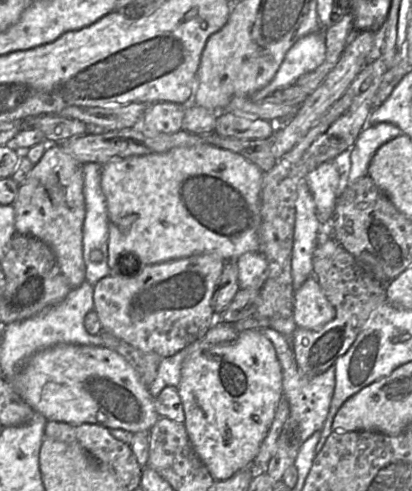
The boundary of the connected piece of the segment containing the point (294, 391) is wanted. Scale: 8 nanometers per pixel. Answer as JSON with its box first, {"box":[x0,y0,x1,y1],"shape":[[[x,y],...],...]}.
{"box":[262,327,335,443],"shape":[[[271,327],[263,329],[262,332],[275,347],[283,372],[283,395],[289,404],[290,417],[299,423],[302,443],[304,443],[316,431],[321,432],[323,429],[335,390],[335,366],[332,365],[328,370],[318,376],[308,378],[301,372],[297,365],[290,340]]]}

